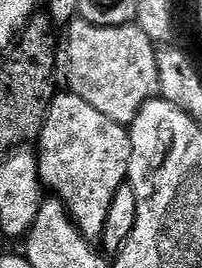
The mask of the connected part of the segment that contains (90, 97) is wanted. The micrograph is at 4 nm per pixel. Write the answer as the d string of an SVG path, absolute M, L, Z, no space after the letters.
M77 20L64 33L65 88L84 103L92 103L100 115L129 127L149 101L159 96L158 54L156 42L148 39L136 23L120 27L100 27Z

